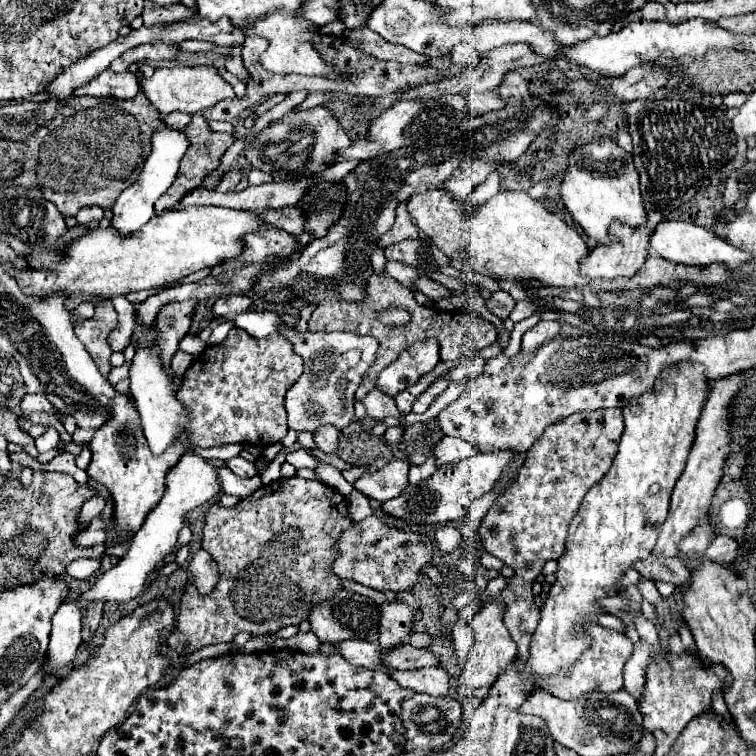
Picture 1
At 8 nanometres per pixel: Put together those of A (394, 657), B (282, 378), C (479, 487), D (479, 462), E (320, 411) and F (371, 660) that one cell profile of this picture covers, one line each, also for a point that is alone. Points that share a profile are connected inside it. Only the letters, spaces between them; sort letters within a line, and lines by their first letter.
A
B
C D
E
F

